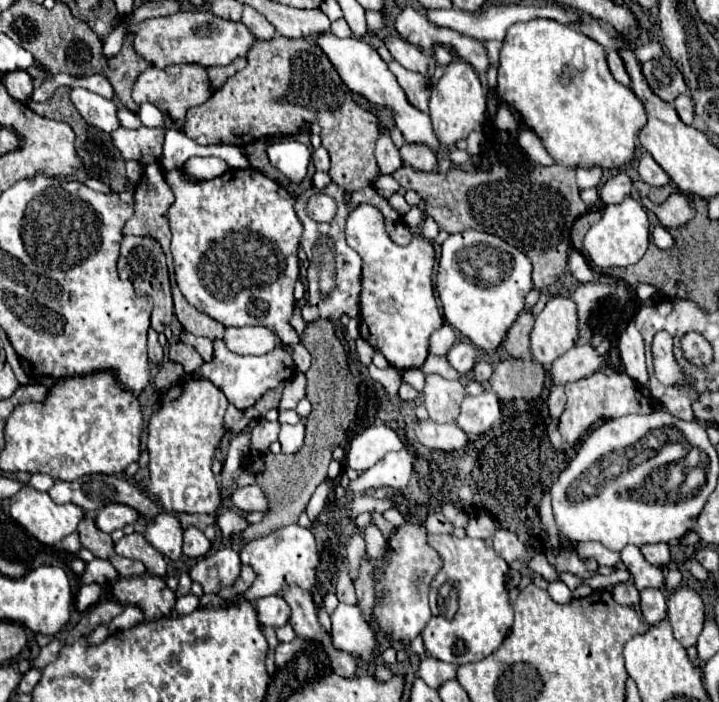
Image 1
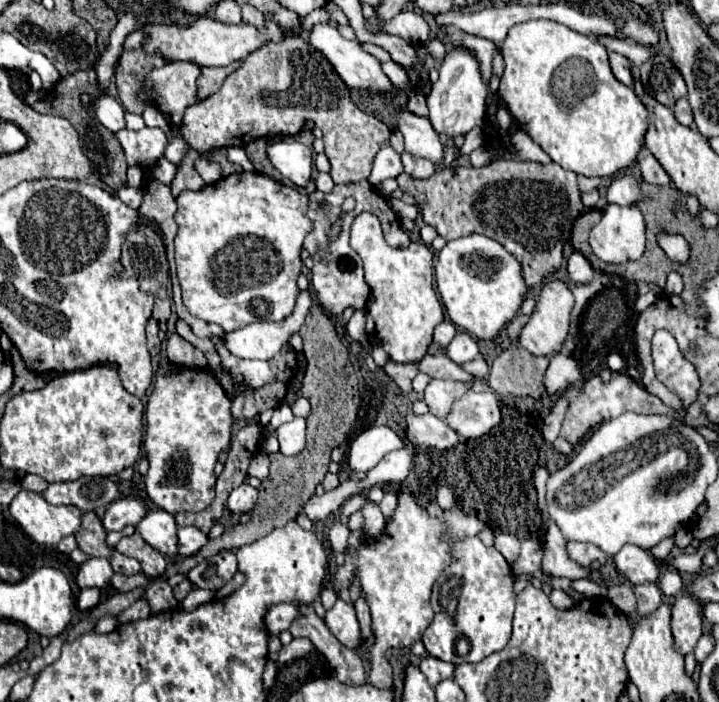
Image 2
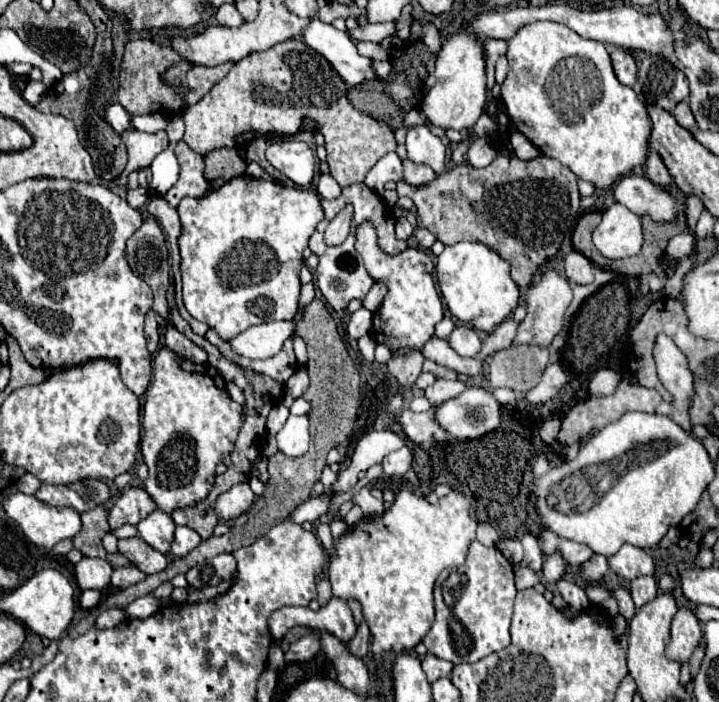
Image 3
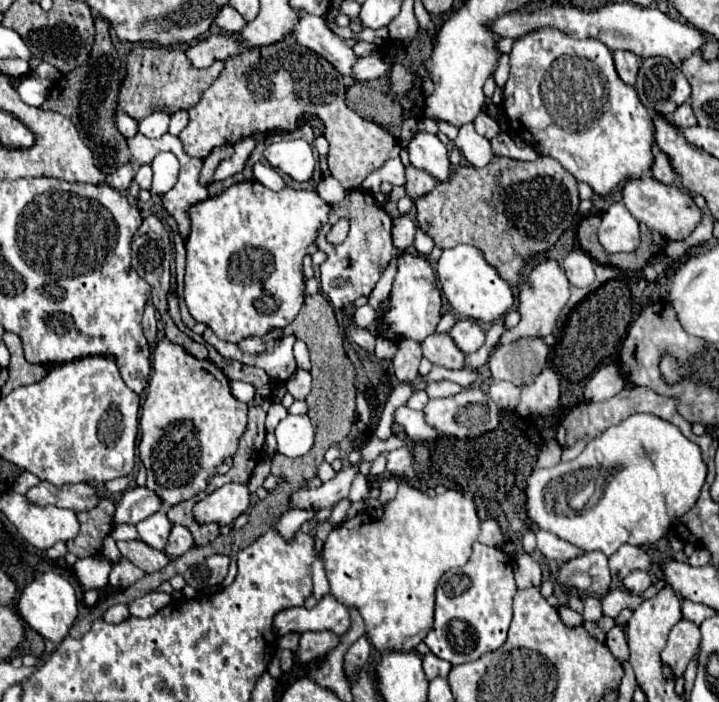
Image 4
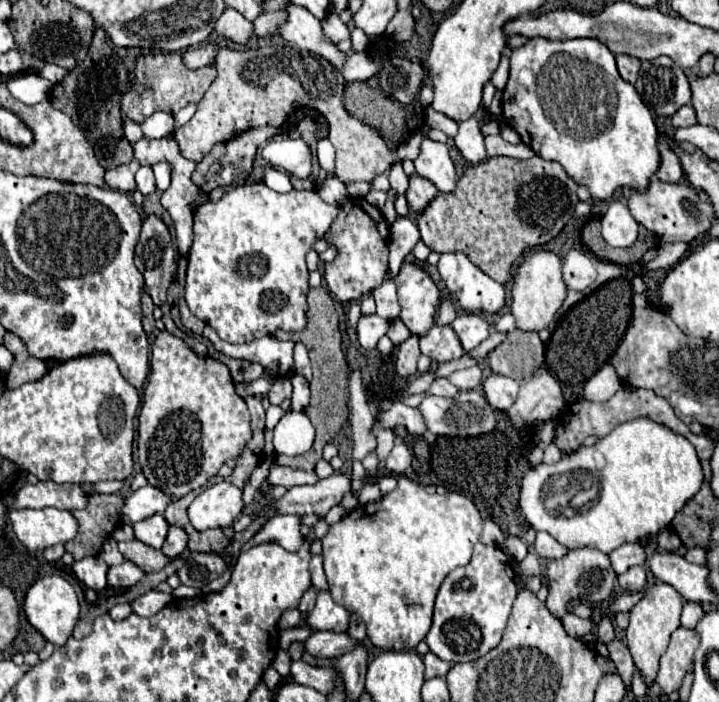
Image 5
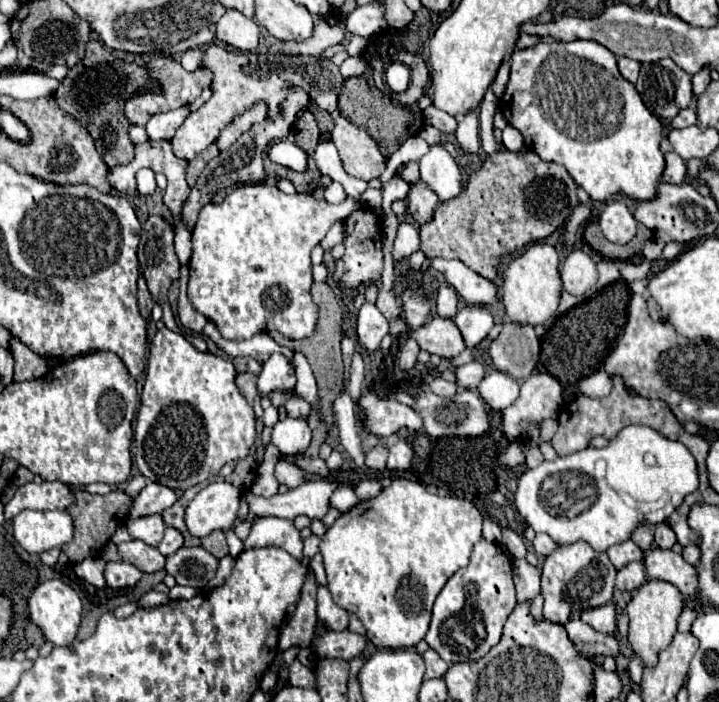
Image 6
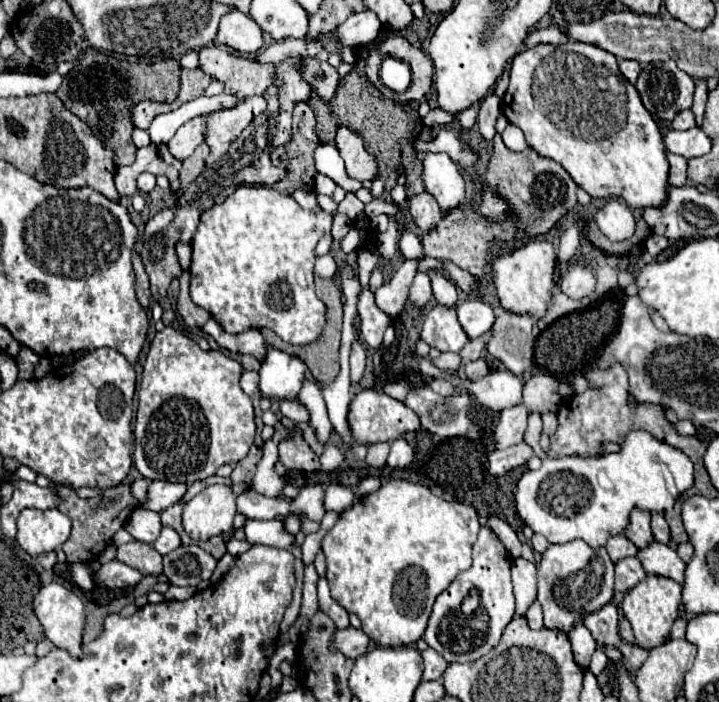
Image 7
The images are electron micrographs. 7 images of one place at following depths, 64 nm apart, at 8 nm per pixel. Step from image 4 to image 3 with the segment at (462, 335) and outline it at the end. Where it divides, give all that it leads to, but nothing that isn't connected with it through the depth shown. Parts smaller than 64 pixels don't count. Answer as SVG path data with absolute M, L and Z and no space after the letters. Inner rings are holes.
M456 326L448 338L450 346L460 354L460 356L474 356L480 346L482 346L482 338L480 334L472 328L472 326Z

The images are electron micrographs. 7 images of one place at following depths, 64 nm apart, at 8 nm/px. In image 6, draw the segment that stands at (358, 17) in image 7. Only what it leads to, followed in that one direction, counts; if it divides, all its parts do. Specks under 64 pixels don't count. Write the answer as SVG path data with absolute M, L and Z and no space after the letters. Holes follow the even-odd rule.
M368 4L356 8L346 20L344 20L344 30L352 36L362 36L370 40L372 36L380 34L386 30L386 20L384 20L384 10L382 4Z

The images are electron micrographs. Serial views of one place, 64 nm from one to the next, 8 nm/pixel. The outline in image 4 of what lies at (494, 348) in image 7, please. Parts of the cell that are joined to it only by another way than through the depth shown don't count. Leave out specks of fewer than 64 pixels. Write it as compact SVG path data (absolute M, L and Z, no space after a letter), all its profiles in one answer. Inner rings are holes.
M520 338L508 346L498 346L490 354L492 380L508 380L516 386L532 384L548 362L550 348L542 338Z

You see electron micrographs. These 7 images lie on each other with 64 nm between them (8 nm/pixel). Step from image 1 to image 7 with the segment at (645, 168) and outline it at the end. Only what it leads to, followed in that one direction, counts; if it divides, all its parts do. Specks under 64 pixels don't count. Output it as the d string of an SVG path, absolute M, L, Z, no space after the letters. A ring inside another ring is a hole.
M668 154L668 162L670 162L670 186L684 186L688 180L686 176L688 160L684 160L684 156Z

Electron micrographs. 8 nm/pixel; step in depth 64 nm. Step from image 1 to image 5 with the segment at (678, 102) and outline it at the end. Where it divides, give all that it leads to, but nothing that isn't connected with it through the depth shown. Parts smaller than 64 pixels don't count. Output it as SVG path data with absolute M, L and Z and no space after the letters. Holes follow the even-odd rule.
M686 104L684 108L680 108L672 116L672 126L674 128L684 128L684 126L692 126L692 124L696 124L696 114L694 114L694 108L690 104Z

